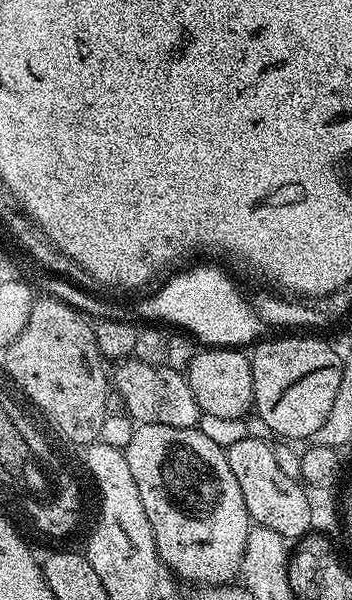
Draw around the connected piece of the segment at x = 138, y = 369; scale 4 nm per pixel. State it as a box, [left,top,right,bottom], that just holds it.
[113,358,201,428]

